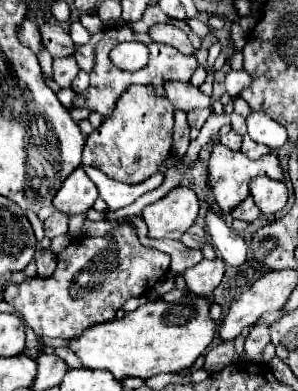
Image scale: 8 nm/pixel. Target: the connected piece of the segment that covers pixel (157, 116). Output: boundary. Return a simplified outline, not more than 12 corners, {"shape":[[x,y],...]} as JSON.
{"shape":[[130,85],[82,163],[142,183],[170,157],[174,107]]}

